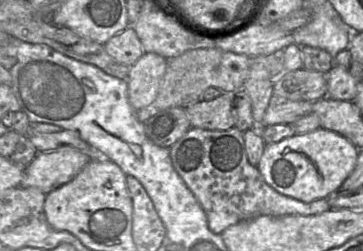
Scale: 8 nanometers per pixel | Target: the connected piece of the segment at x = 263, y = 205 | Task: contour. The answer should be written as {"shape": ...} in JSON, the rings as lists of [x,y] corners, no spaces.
{"shape":[[[191,127],[169,147],[169,153],[174,169],[203,208],[208,227],[214,234],[258,216],[317,215],[331,209],[328,199],[306,203],[269,186],[258,168],[249,163],[243,132],[235,127],[227,130]]]}

